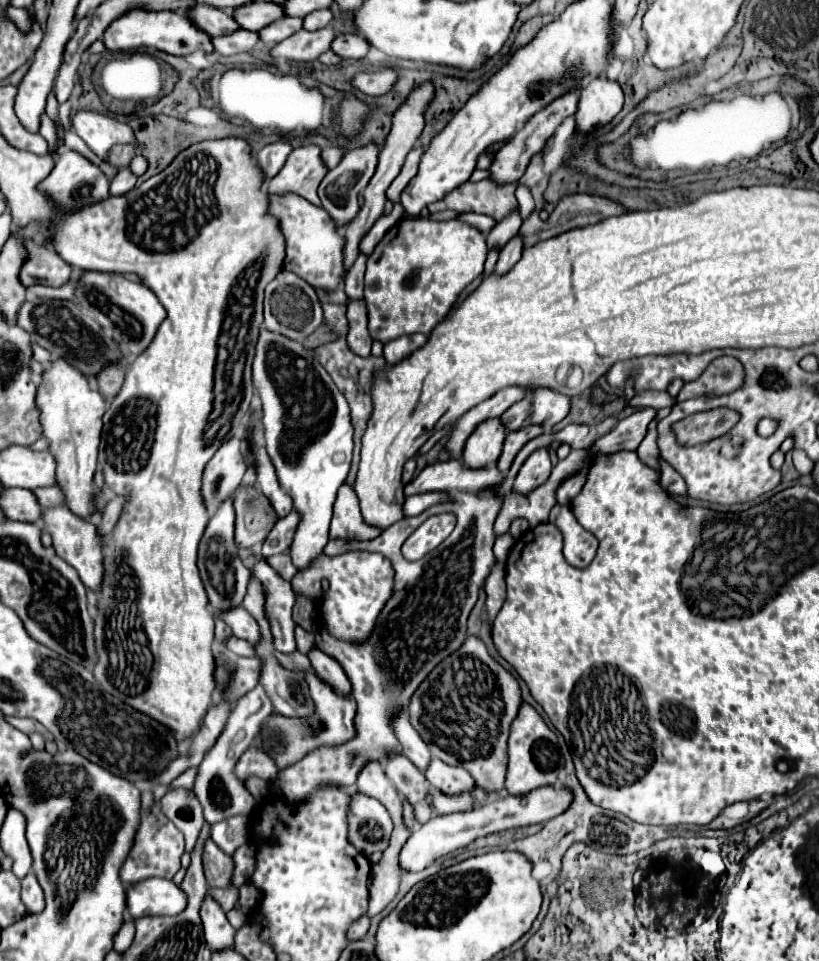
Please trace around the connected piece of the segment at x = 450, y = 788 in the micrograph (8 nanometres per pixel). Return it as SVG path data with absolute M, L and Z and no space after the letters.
M432 758L432 762L428 764L426 778L430 780L430 784L436 790L440 790L444 794L458 794L464 790L472 790L476 784L474 778L464 768L448 766L448 764L440 762L438 758Z

